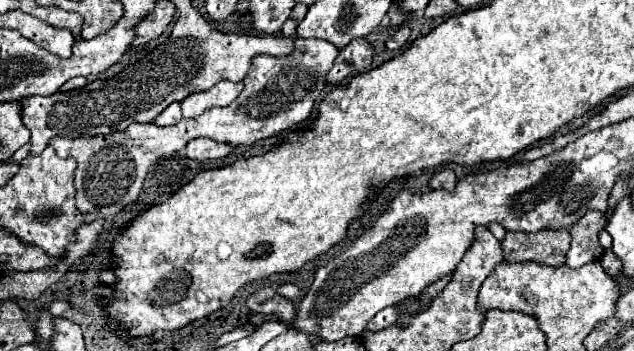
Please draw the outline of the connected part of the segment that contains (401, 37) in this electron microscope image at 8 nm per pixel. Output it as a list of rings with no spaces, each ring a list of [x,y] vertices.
[[[403,24],[403,26],[385,42],[387,50],[401,50],[401,48],[405,46],[405,42],[409,40],[409,36],[411,36],[411,28],[409,28],[407,24]]]

